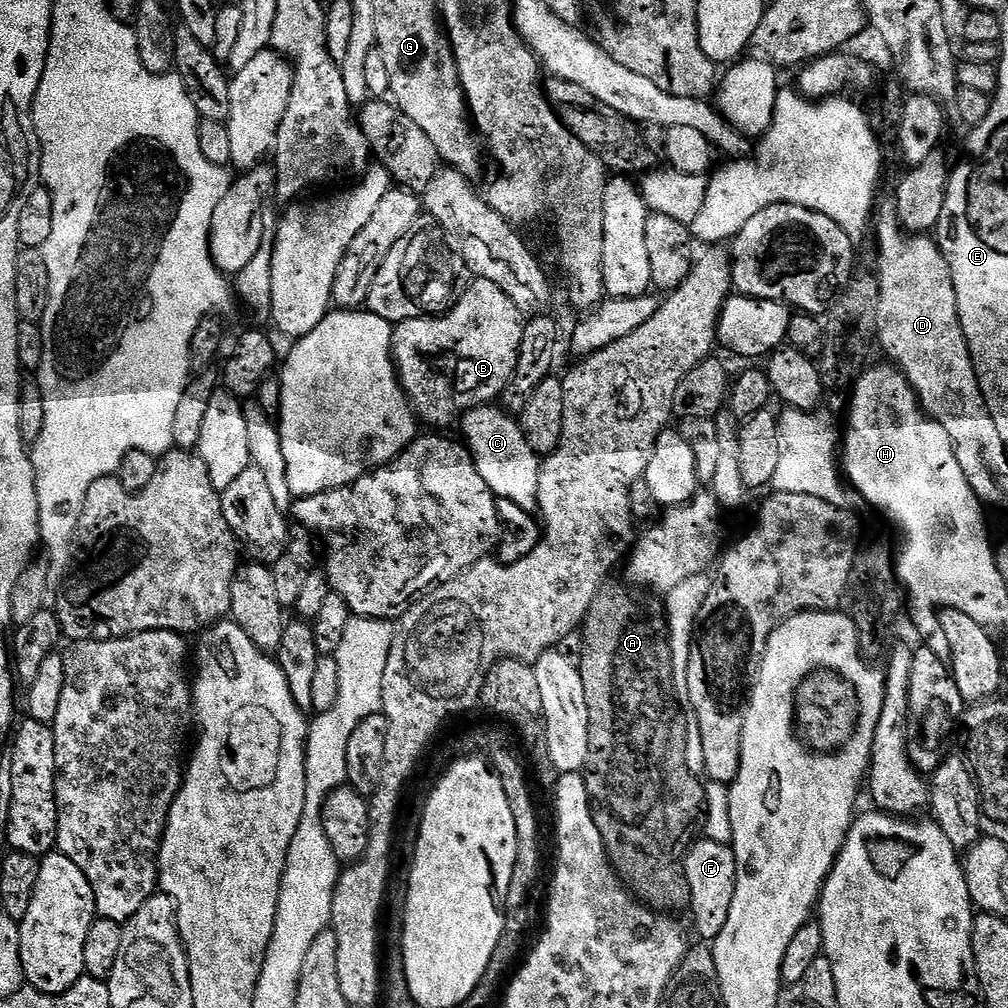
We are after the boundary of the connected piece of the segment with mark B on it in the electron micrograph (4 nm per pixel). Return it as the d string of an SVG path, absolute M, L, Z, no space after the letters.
M476 278L465 288L462 298L455 300L443 314L395 325L392 330L392 359L396 361L400 387L404 389L419 423L433 424L436 427L433 429L444 430L455 412L463 414L471 408L491 405L495 401L492 399L503 393L514 374L525 323L525 313L520 312L518 306L514 306L514 302L494 286L494 282Z

